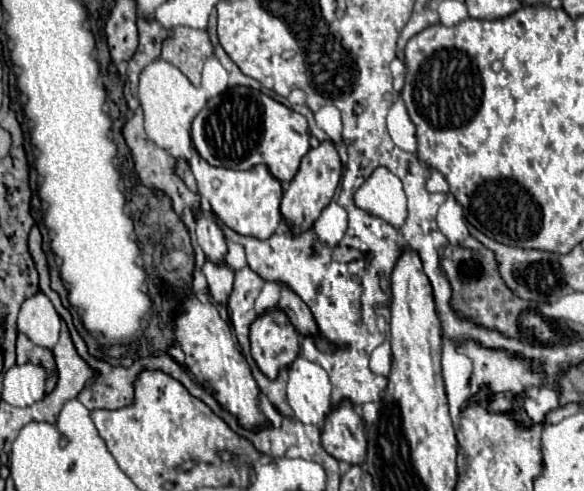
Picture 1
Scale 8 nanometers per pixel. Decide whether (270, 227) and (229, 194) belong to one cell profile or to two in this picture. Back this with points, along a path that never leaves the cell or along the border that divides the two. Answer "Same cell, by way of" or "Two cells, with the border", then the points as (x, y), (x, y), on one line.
Same cell, by way of (258, 214)

